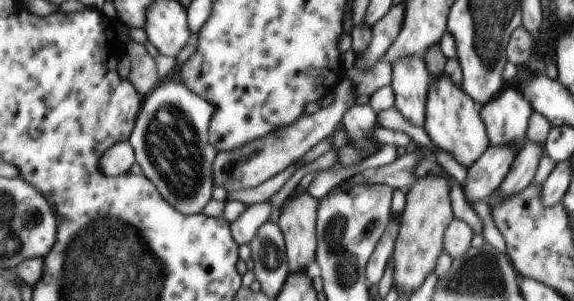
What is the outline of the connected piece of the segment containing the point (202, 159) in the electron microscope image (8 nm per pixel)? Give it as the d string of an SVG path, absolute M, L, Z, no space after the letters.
M174 78L165 79L159 81L154 90L142 98L140 110L127 140L133 147L134 158L142 174L157 187L158 194L161 194L174 210L183 215L201 214L204 206L212 199L210 190L213 184L210 166L217 153L208 144L207 137L207 126L212 113L213 108L206 99L196 96Z

